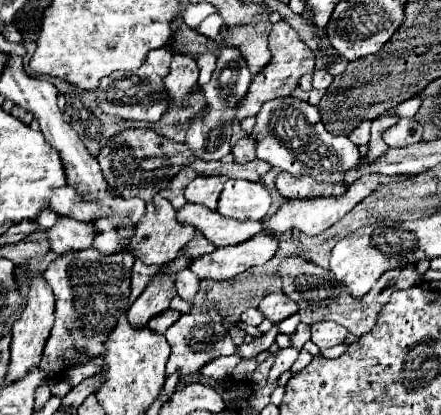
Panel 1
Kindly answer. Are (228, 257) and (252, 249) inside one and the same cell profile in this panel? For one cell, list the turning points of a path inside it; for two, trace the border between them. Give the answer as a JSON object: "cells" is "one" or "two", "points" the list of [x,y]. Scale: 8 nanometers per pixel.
{"cells":"one","points":[[240,250]]}

